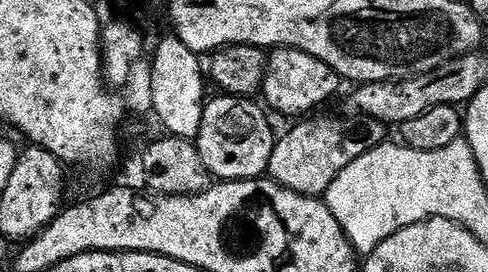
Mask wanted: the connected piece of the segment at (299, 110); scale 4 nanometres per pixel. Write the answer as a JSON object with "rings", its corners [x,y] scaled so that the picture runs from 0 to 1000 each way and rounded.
{"rings":[[[566,173],[545,206],[533,364],[555,412],[561,404],[578,423],[627,430],[650,412],[643,408],[650,393],[664,390],[703,305],[699,276],[664,239],[664,224],[648,224],[639,195],[623,195],[605,173]]]}

